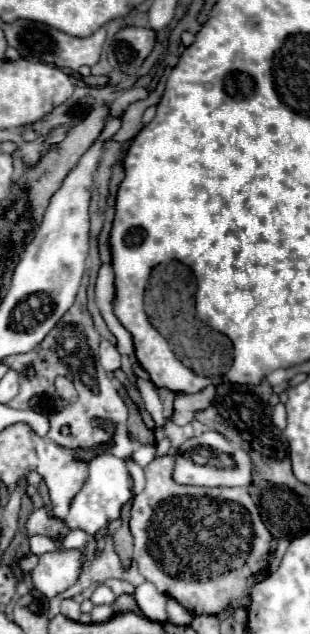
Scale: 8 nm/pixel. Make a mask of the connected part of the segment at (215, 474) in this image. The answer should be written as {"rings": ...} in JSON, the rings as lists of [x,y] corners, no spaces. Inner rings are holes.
{"rings":[[[206,431],[188,439],[176,453],[174,481],[180,485],[206,485],[206,487],[250,487],[254,483],[254,465],[250,455],[234,447],[216,431]]]}

